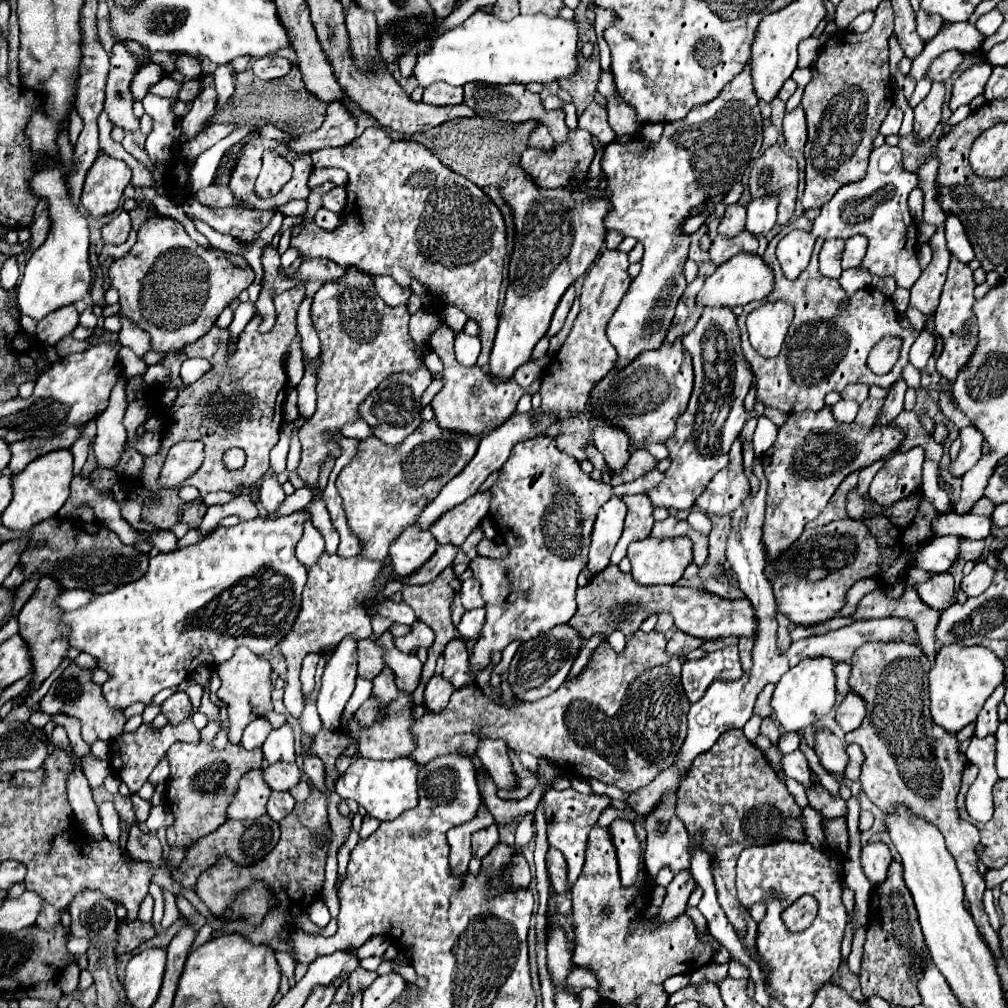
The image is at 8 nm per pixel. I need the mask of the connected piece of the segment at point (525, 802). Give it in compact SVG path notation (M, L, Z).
M478 779L478 787L482 787L482 795L486 799L488 811L492 813L492 817L498 825L510 825L516 817L522 817L528 811L534 811L542 797L542 791L550 785L552 785L552 781L548 781L546 785L538 783L536 789L526 799L500 799L496 795L496 787L492 785L492 779Z

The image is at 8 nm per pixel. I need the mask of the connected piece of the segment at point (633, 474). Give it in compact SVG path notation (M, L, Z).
M632 451L632 457L624 473L620 473L620 477L612 475L612 485L620 485L620 483L634 481L638 477L644 477L648 471L654 471L656 465L658 465L658 459L654 459L648 451Z

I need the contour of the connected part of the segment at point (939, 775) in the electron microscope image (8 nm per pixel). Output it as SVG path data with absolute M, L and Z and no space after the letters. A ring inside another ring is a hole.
M904 641L896 643L868 643L858 649L850 661L852 665L852 677L850 677L850 687L852 691L860 693L868 705L868 717L862 721L862 725L850 733L846 733L846 743L858 743L864 751L864 763L862 763L862 775L860 783L868 799L882 811L894 813L896 805L906 805L916 817L922 817L924 821L932 823L938 827L938 831L946 839L946 847L956 859L956 865L962 875L966 899L970 903L970 913L980 929L980 935L984 941L990 945L994 957L1000 957L1000 939L998 933L990 927L988 915L982 907L982 893L984 893L984 877L976 867L976 845L980 843L978 829L972 823L960 821L956 817L956 793L960 789L960 777L962 769L966 765L966 755L960 753L960 741L956 739L956 733L948 733L946 729L934 725L932 721L926 721L926 713L930 709L928 701L928 673L932 669L932 663L928 657L922 653L918 645L910 645Z

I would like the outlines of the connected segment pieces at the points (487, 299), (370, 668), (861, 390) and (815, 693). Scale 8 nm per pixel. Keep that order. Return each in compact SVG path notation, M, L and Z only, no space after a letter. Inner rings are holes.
M368 127L352 143L314 151L310 157L314 167L338 167L348 173L346 207L340 213L342 221L334 231L322 231L316 225L308 225L304 233L292 237L290 247L298 249L302 259L328 257L340 267L354 265L370 275L390 275L400 287L410 287L414 279L420 281L444 305L462 309L468 319L478 323L478 337L482 341L478 367L486 367L498 325L496 309L506 257L506 225L496 203L476 183L442 165L424 145L404 139L396 141L380 127Z
M358 641L358 675L364 679L374 679L384 663L382 663L382 649L378 643L372 641Z
M848 385L842 391L842 399L854 399L856 403L862 403L868 397L868 387L866 385Z
M804 657L796 667L782 675L772 695L772 709L782 723L784 731L800 731L808 725L816 725L828 715L836 703L836 661L830 657Z

